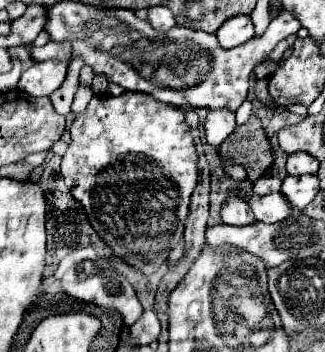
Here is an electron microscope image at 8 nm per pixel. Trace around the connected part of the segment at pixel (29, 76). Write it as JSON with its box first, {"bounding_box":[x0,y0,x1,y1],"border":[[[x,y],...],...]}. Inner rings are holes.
{"bounding_box":[18,61,68,97],"border":[[[42,61],[34,63],[20,77],[18,87],[32,97],[52,95],[66,79],[68,63],[66,61]]]}

